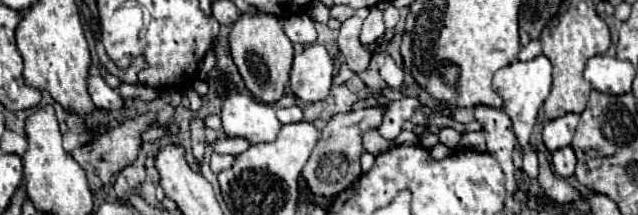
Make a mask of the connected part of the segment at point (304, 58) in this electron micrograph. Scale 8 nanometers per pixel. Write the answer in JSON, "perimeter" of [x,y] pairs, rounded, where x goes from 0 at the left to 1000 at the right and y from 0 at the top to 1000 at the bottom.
{"perimeter":[[[492,200],[461,265],[455,330],[455,423],[476,479],[505,470],[520,395],[520,274],[514,237]]]}

